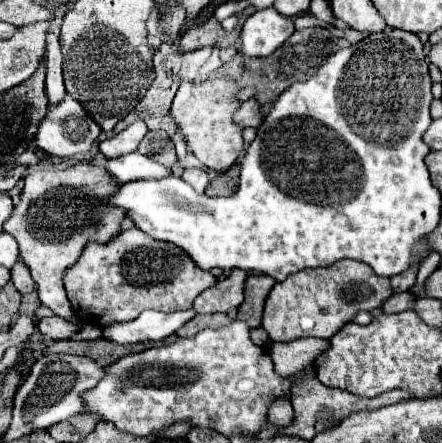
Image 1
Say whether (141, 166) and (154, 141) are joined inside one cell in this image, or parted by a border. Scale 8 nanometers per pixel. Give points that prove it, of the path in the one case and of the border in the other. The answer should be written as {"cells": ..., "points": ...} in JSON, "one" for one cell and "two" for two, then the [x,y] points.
{"cells":"two","points":[[137,150],[142,155],[151,157],[154,161],[170,168]]}

